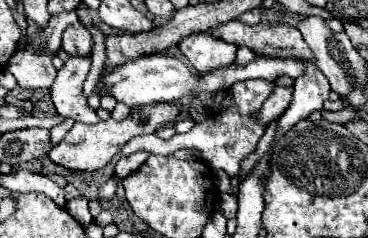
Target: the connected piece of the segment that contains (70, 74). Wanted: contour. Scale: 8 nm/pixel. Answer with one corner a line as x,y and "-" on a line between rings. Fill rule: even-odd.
70,57
58,71
58,77
50,89
56,113
60,117
70,117
80,123
98,123
98,115
90,109
82,85
90,71
90,59

